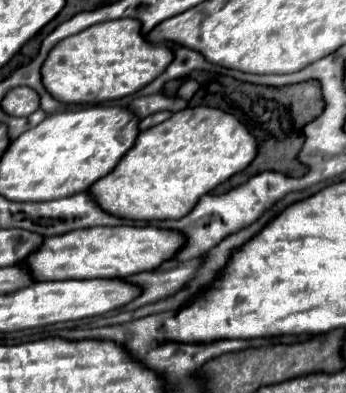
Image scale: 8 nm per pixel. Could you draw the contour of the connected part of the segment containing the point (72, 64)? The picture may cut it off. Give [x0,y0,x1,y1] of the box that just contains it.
[41,18,173,104]

